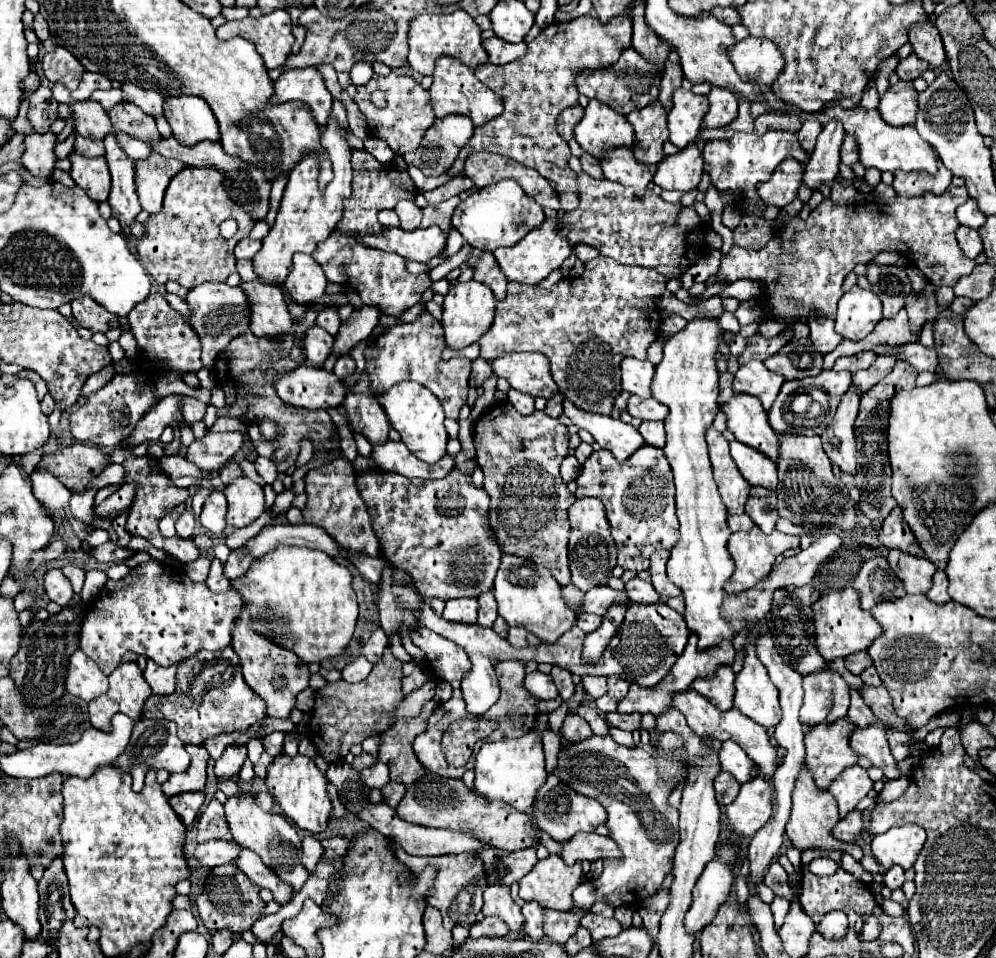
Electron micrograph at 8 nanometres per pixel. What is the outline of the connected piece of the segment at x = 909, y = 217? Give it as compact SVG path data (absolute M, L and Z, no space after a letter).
M949 185L943 195L923 193L921 197L907 199L899 197L895 203L881 205L837 205L831 199L823 199L809 219L795 217L787 227L783 227L767 247L753 251L733 247L727 257L723 257L717 281L737 281L753 279L763 281L767 287L767 299L771 311L779 317L805 317L811 311L835 317L837 301L843 295L843 279L853 271L855 265L875 259L879 253L899 251L901 255L913 259L913 265L925 273L933 285L955 287L959 277L973 271L975 261L965 257L957 245L955 231L959 221L955 211L963 201L967 201L967 189Z

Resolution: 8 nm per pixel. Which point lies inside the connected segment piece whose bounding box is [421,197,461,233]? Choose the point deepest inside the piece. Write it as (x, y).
(440, 214)

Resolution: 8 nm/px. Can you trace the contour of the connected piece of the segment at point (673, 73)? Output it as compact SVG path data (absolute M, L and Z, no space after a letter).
M671 51L665 61L665 71L663 71L663 79L661 79L661 95L659 95L659 101L665 107L665 111L671 109L673 91L681 87L681 81L683 81L683 71L679 69L679 57L677 57L677 53Z

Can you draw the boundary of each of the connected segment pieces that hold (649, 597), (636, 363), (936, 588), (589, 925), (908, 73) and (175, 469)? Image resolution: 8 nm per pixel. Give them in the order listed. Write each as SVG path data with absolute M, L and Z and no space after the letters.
M639 577L627 581L627 583L625 583L625 591L627 591L627 595L629 595L629 599L631 599L633 603L649 605L649 603L657 603L657 601L659 601L659 595L657 595L657 591L653 589L653 585L647 583L647 581L643 581L643 579L639 579Z
M627 357L621 361L621 389L631 393L631 395L639 395L639 397L651 397L651 381L653 381L653 373L655 367L643 359L633 359Z
M937 571L935 577L933 577L933 587L929 589L927 597L935 603L947 603L951 597L947 593L947 577L943 571Z
M587 913L583 919L581 919L581 925L585 929L589 929L593 941L601 941L605 937L615 937L621 933L621 923L617 919L605 919L601 915L595 915L595 913Z
M911 53L909 57L905 57L905 59L901 59L899 61L899 65L897 65L897 75L899 75L899 79L901 81L913 81L913 79L917 79L917 77L921 77L921 73L923 71L927 71L929 69L929 65L927 65L927 61L923 61L923 59L919 59L915 53Z
M161 457L161 467L163 467L163 471L169 475L169 477L183 477L183 475L193 475L193 477L197 477L197 479L201 479L201 473L199 473L199 469L193 465L191 467L191 463L189 461L185 461L183 457Z

